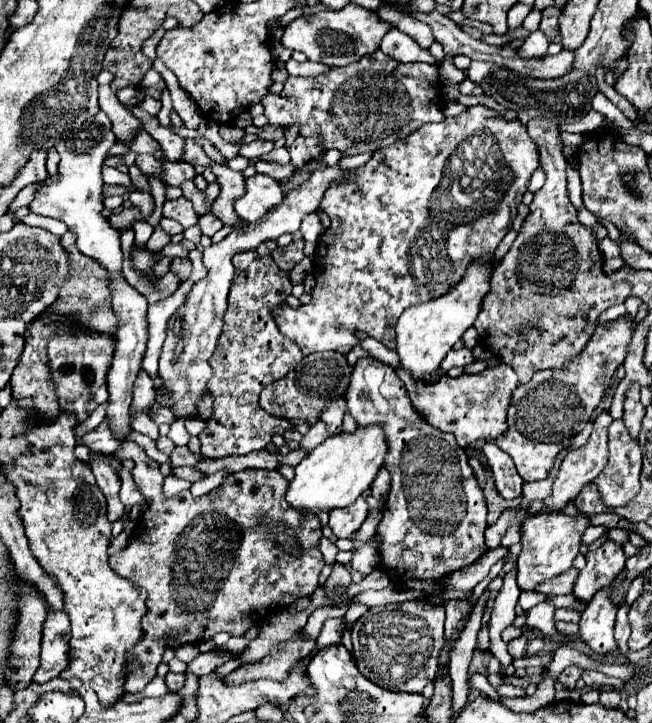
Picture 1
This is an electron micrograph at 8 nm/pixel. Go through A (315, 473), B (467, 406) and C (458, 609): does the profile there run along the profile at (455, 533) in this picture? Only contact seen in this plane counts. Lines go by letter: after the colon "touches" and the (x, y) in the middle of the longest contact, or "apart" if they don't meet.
A: touches (385, 437)
B: touches (422, 416)
C: apart

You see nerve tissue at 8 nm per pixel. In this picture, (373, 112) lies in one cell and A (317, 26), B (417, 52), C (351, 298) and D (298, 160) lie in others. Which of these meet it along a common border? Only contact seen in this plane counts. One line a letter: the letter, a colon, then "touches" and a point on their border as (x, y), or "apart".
A: touches (355, 61)
B: touches (405, 62)
C: touches (409, 134)
D: touches (314, 134)

